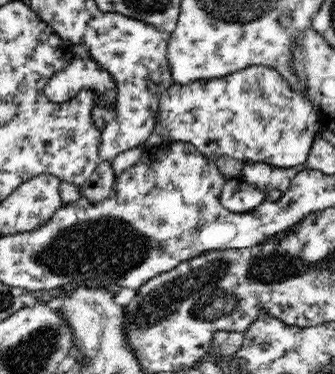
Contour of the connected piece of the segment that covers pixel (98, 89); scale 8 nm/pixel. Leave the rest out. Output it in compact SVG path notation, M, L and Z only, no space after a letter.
M72 57L64 70L50 78L45 94L51 102L62 103L75 98L82 89L91 90L108 105L117 102L117 83L112 74L88 57Z

